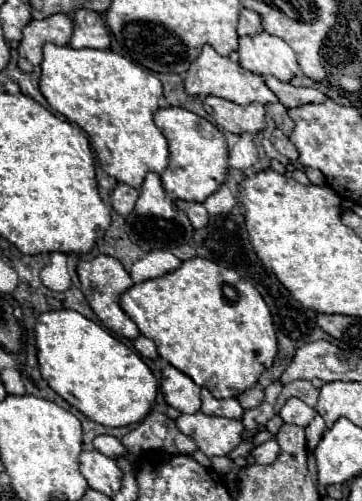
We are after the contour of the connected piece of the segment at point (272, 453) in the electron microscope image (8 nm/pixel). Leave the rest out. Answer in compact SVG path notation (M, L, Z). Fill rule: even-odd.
M268 440L268 442L260 444L258 448L254 448L252 454L254 454L258 464L272 464L280 454L280 446L276 440Z

